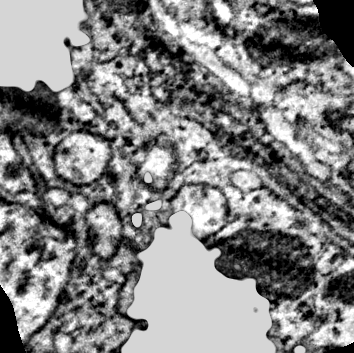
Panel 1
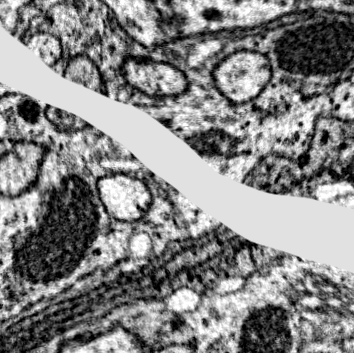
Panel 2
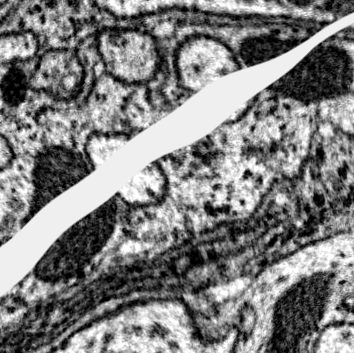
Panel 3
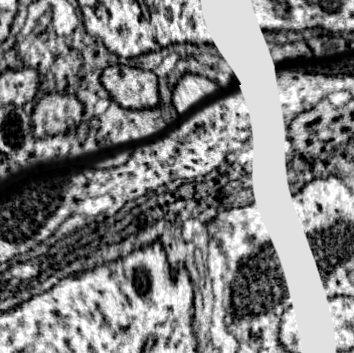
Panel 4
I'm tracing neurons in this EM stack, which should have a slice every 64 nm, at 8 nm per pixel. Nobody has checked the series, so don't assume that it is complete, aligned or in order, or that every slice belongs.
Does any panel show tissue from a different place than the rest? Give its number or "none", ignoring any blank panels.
none

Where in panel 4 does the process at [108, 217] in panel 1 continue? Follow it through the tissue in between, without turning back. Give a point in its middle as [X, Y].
[134, 88]

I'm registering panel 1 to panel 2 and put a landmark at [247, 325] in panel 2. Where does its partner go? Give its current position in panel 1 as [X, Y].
[266, 63]

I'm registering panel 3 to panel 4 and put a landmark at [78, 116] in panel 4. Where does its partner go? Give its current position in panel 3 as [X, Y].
[75, 73]

